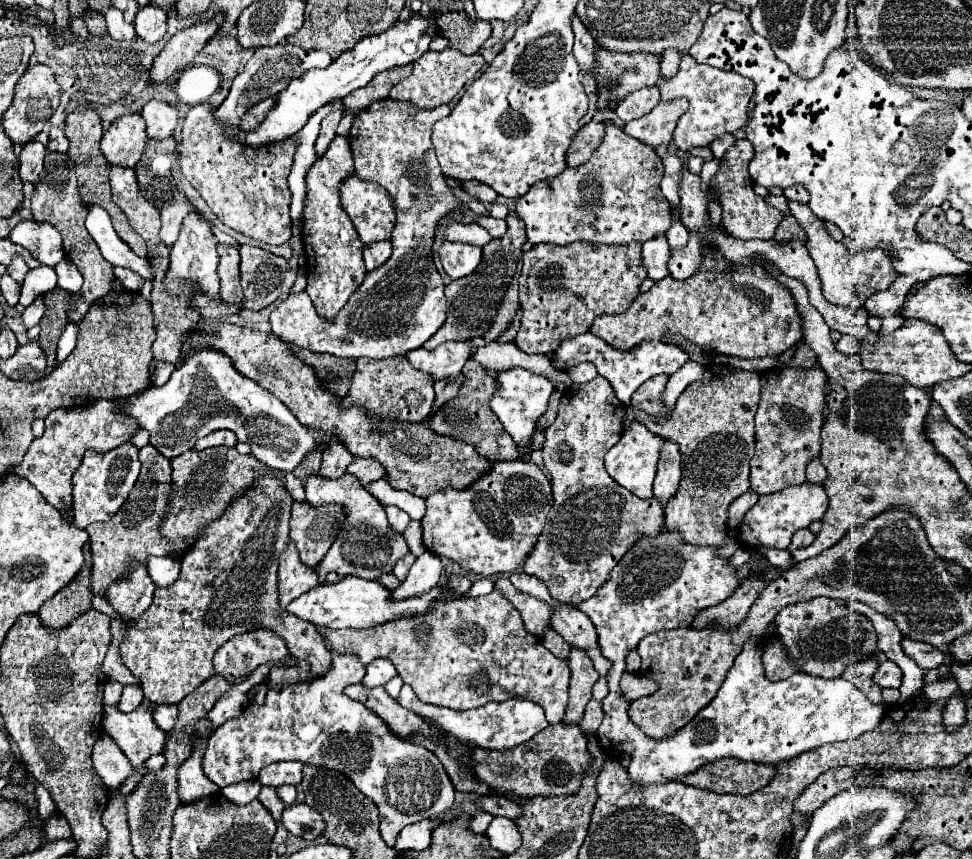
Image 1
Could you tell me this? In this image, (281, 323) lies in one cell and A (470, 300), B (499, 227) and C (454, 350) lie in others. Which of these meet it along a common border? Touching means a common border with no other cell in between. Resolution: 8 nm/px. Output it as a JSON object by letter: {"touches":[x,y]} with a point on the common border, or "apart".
{"A":{"touches":[445,319]},"B":"apart","C":{"touches":[413,349]}}

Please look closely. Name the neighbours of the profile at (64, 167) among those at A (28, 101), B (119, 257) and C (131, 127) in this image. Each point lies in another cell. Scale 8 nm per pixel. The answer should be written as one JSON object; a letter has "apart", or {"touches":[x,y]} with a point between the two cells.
{"A":"apart","B":{"touches":[94,240]},"C":"apart"}

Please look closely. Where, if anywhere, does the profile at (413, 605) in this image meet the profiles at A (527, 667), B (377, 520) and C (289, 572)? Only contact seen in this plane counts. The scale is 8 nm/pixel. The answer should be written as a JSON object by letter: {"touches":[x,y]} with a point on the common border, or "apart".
{"A":{"touches":[382,622]},"B":{"touches":[360,577]},"C":{"touches":[299,596]}}

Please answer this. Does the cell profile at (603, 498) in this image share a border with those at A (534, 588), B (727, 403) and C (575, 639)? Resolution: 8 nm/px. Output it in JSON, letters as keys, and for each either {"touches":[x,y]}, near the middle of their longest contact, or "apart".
{"A":{"touches":[545,584]},"B":{"touches":[664,514]},"C":{"touches":[570,605]}}

